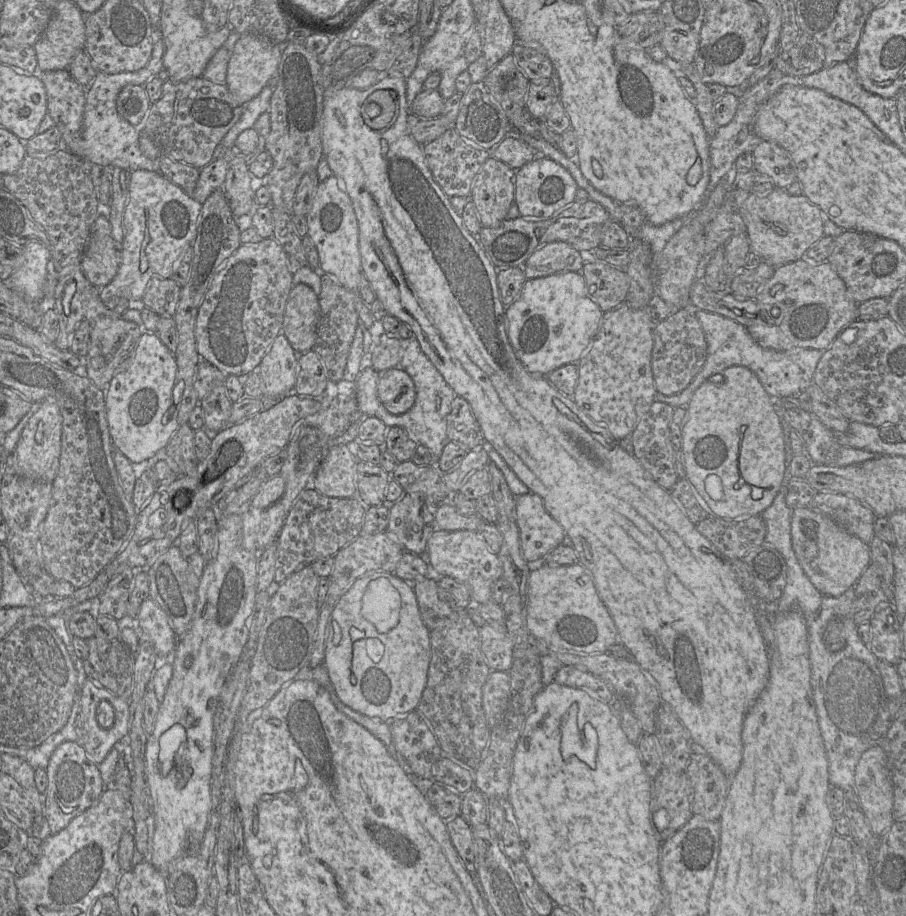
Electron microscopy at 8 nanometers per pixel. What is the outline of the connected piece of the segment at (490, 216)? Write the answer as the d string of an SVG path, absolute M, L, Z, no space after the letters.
M489 157L478 172L469 200L477 210L482 227L499 226L514 203L515 170L502 161Z

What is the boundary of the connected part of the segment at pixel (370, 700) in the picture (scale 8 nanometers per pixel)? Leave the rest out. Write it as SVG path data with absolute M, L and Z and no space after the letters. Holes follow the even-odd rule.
M367 572L338 600L327 625L324 666L337 697L346 706L382 721L415 711L426 686L430 658L430 630L422 621L413 587L394 573ZM331 621L337 622L341 629L341 639L336 645L332 641ZM351 627L362 630L366 638L351 637Z

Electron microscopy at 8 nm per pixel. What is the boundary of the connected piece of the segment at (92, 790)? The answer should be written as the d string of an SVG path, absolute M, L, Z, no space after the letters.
M76 742L60 744L51 755L46 770L48 786L42 797L42 811L50 833L56 834L67 827L73 818L94 805L106 787L98 765L89 759L84 747Z

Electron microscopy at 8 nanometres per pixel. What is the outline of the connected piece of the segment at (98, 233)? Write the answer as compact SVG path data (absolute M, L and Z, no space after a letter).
M100 214L91 227L81 261L81 268L92 286L101 289L115 278L121 264L119 255L110 222L105 214Z

